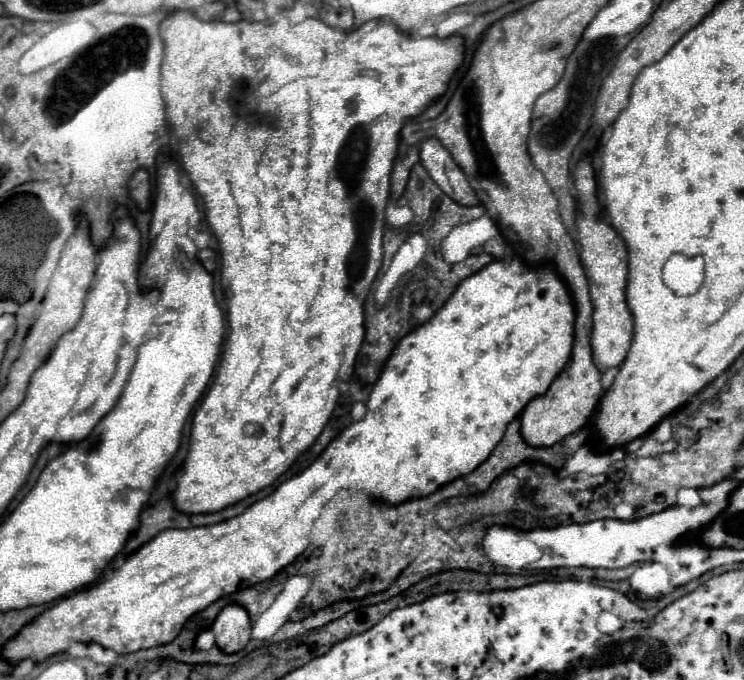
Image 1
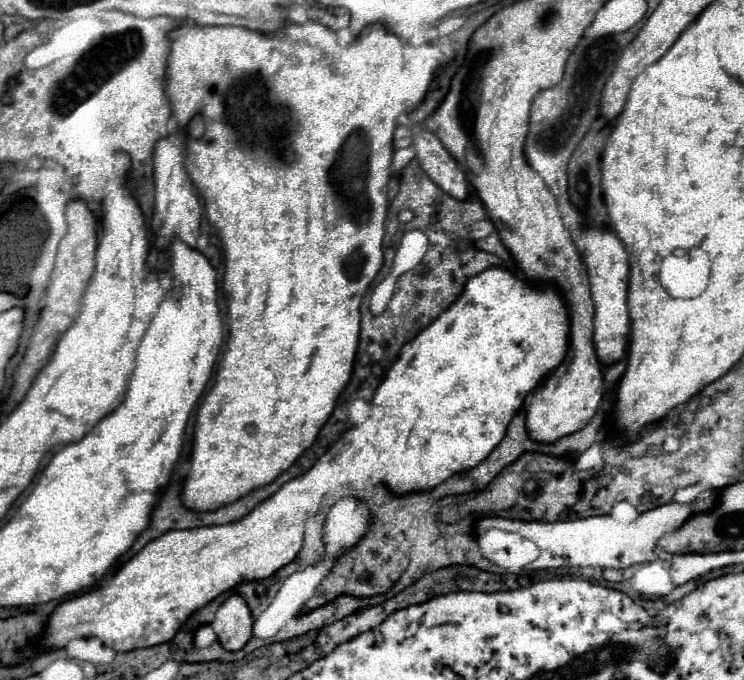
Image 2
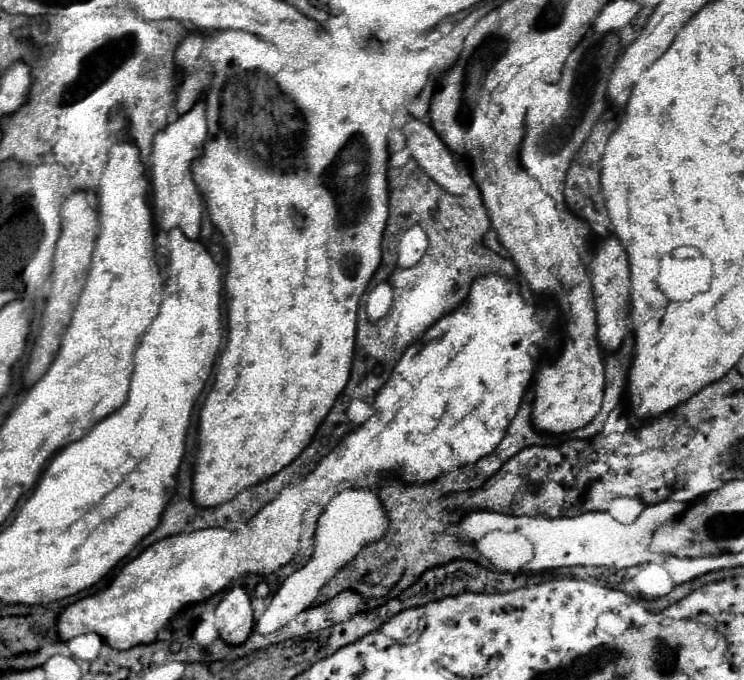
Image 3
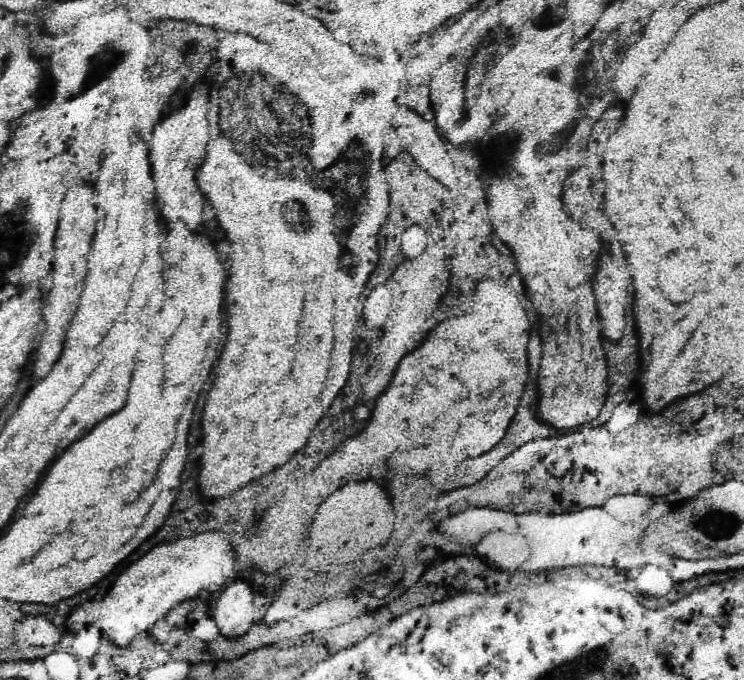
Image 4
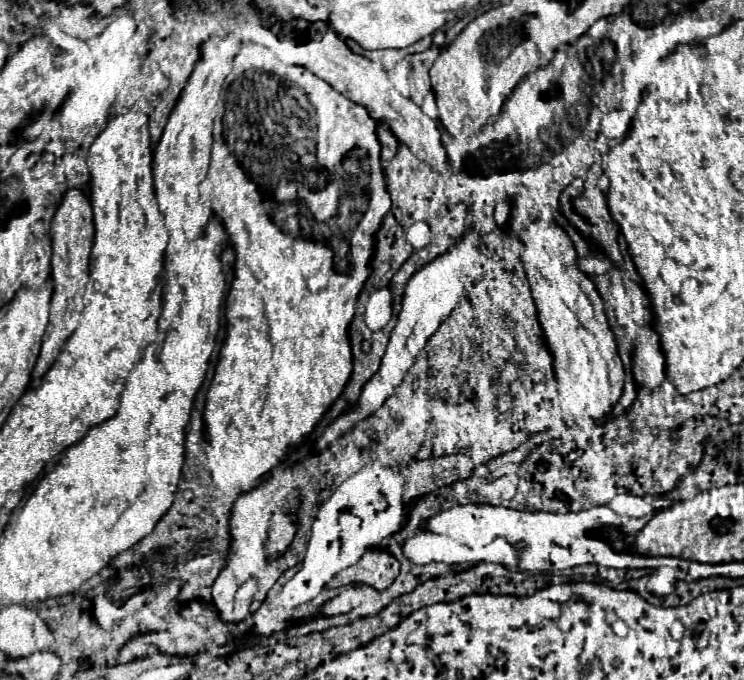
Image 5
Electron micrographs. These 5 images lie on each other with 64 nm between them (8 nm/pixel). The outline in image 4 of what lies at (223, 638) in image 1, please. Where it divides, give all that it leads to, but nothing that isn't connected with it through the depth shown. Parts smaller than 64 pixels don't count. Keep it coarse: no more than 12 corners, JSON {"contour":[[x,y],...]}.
{"contour":[[224,582],[214,596],[216,624],[224,638],[248,632],[252,588]]}

